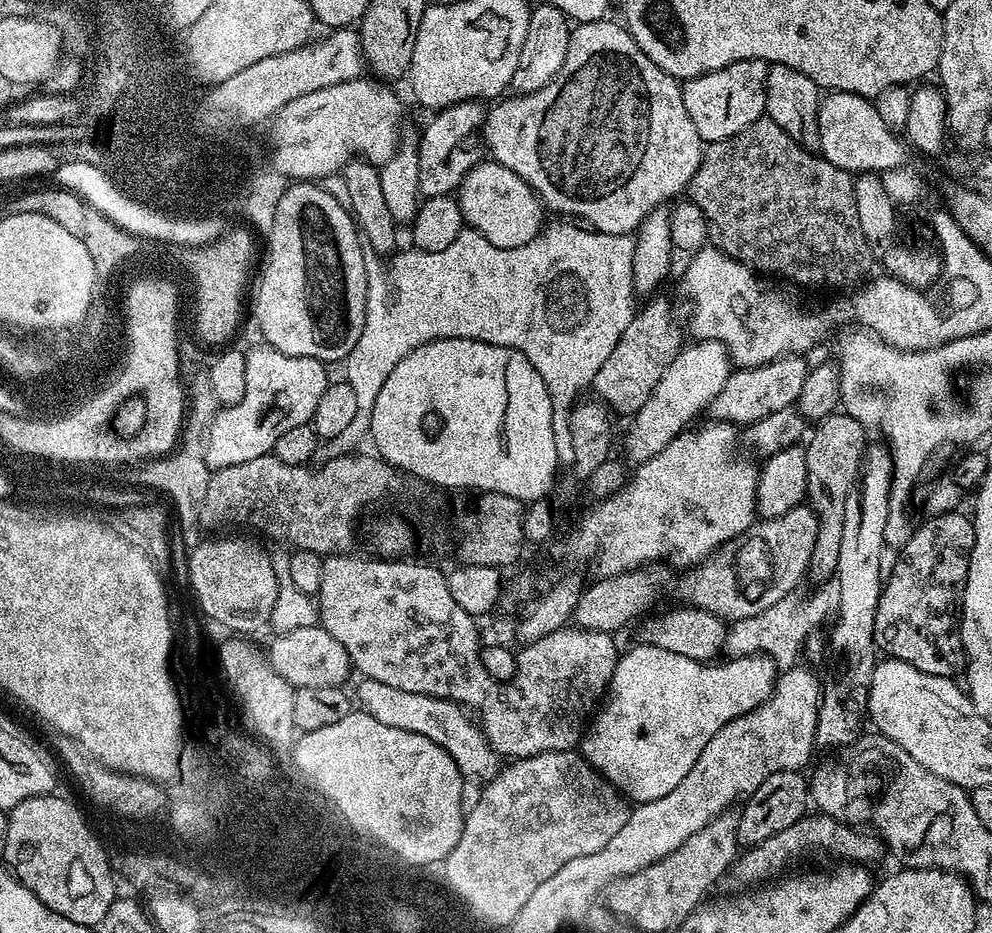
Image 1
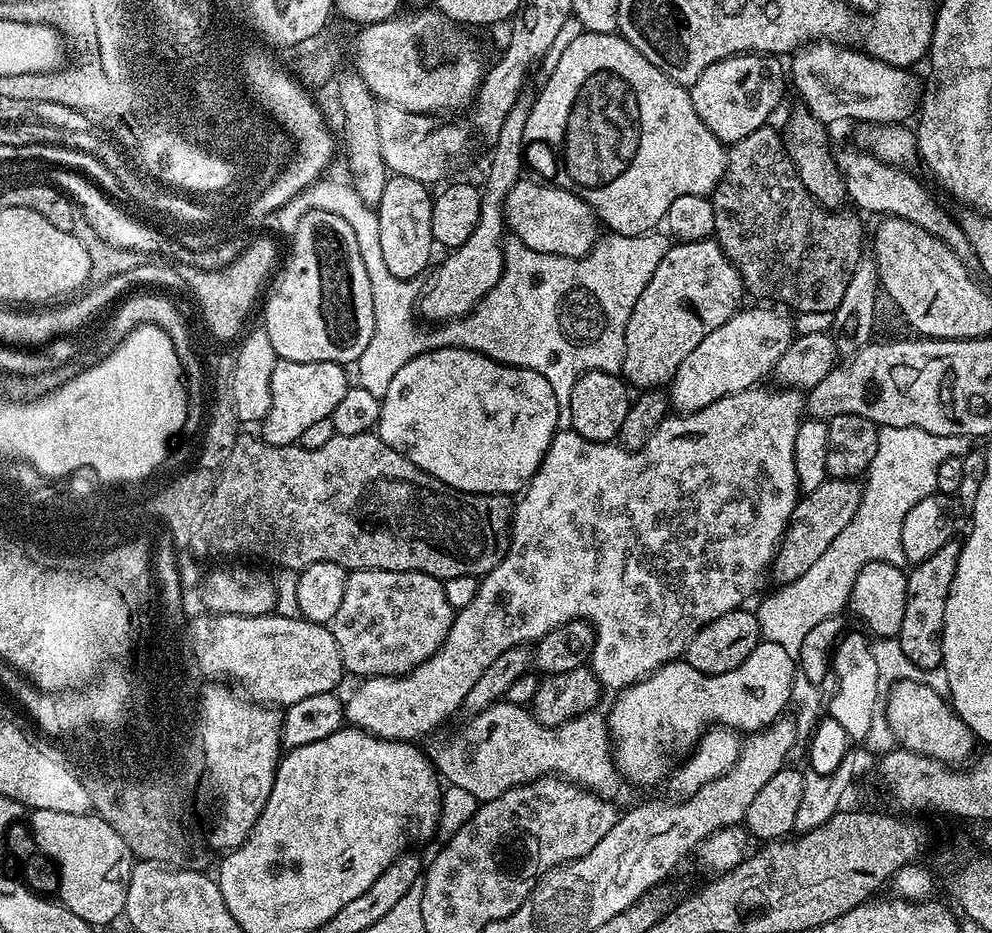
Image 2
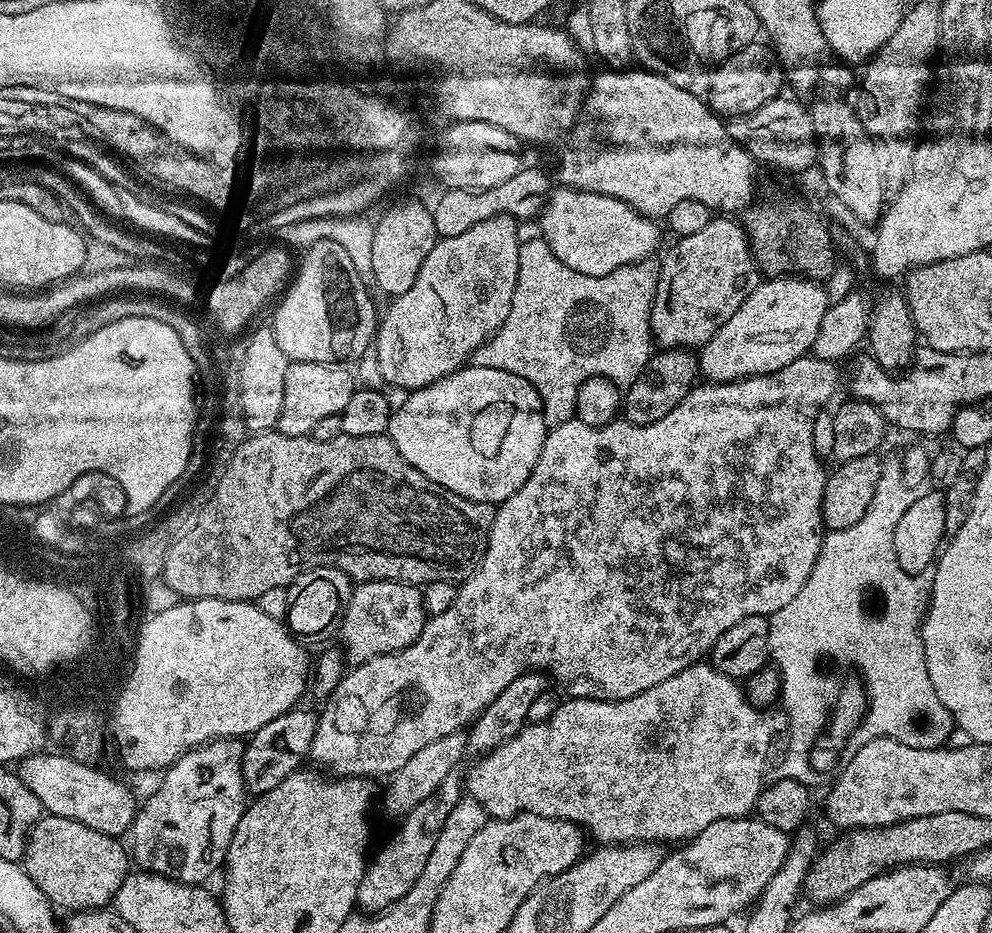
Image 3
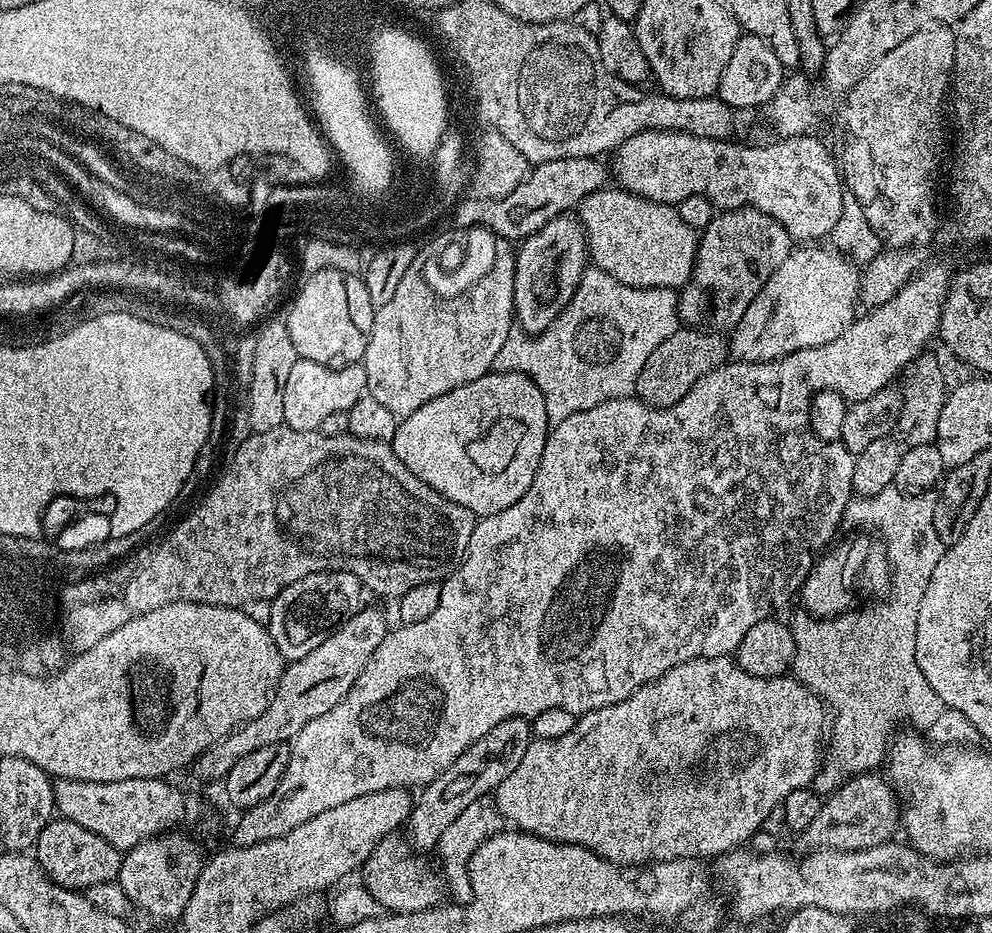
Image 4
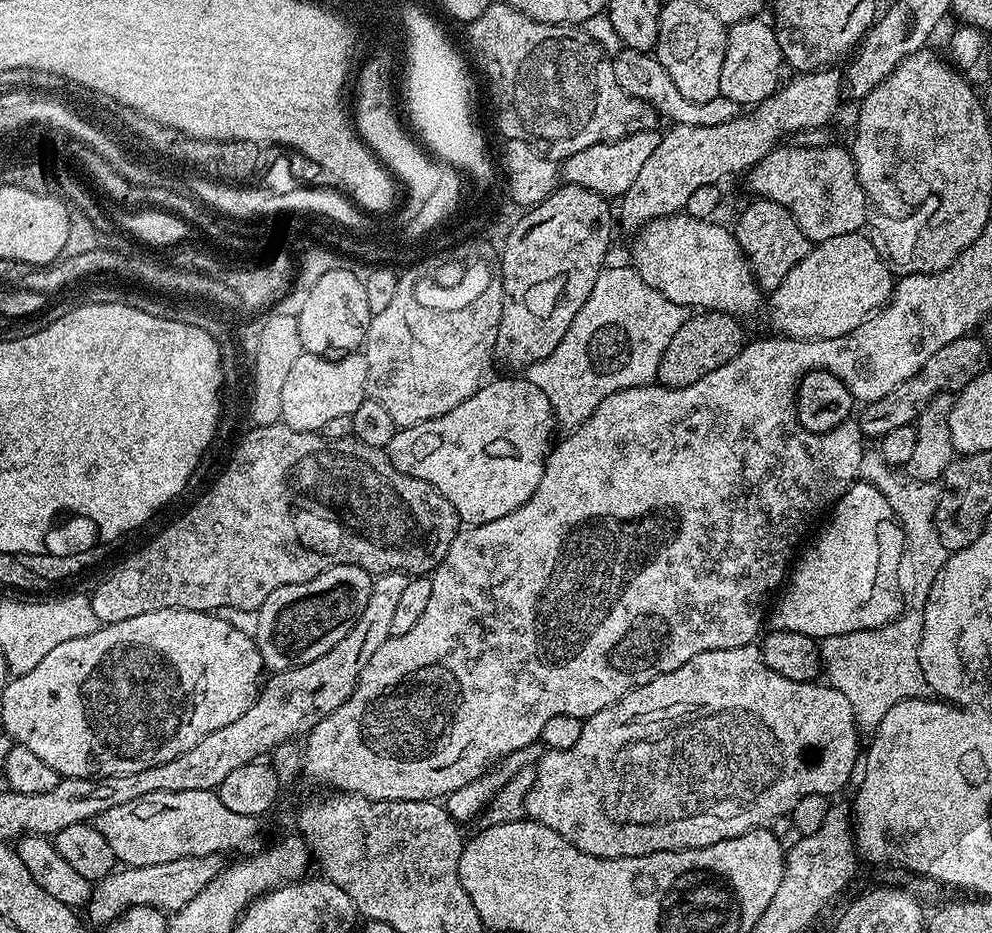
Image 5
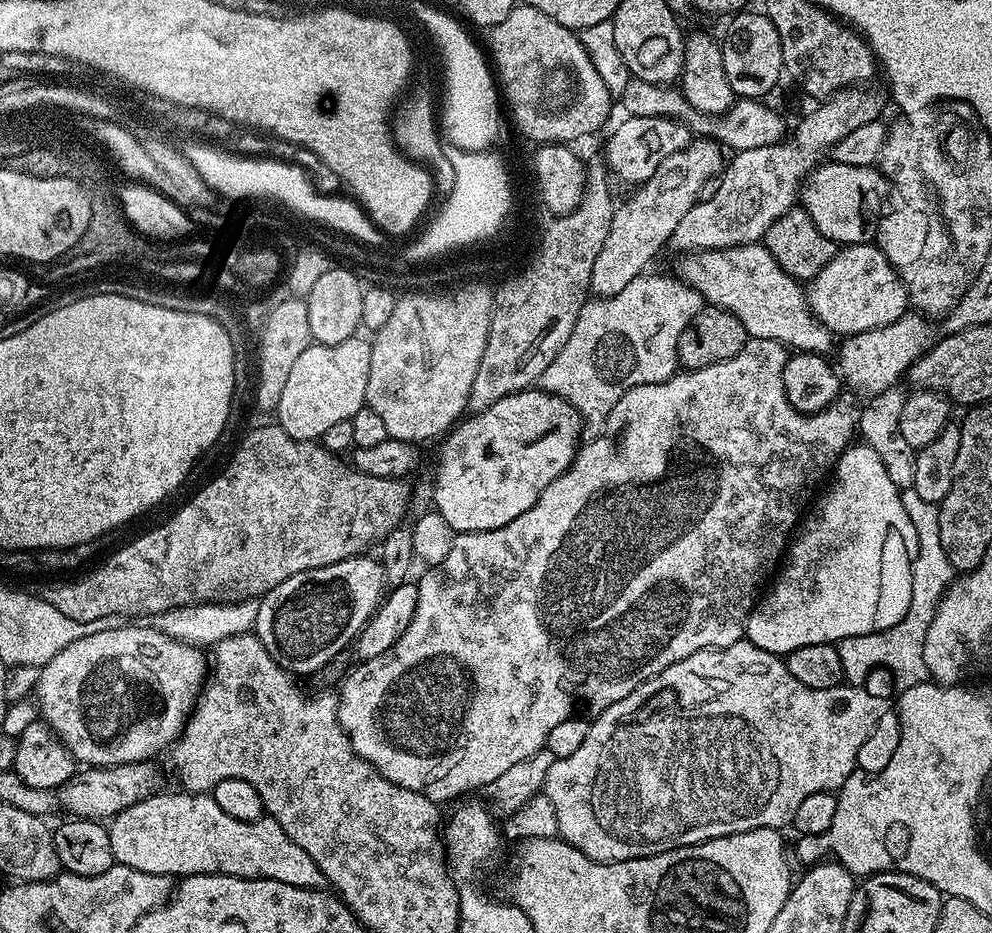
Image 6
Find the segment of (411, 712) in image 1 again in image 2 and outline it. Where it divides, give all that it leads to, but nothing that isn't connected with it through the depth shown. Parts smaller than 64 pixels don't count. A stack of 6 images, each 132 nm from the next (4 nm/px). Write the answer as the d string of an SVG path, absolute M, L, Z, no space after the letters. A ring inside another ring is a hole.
M503 699L469 720L472 721L462 725L445 744L437 746L434 763L437 773L449 785L466 790L479 802L493 800L506 794L506 790L544 776L558 776L617 806L629 803L634 788L616 768L603 711L593 710L551 728L538 722L525 705L509 704Z

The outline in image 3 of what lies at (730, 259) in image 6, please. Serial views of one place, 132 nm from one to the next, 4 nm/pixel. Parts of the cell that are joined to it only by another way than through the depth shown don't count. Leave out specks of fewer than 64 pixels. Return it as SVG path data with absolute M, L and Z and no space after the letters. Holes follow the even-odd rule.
M557 187L544 202L544 211L538 217L539 235L550 246L554 258L578 274L601 276L610 274L627 264L639 264L647 261L648 256L660 244L660 228L651 216L638 214L626 202L613 196L603 196L593 192L583 192L577 188Z

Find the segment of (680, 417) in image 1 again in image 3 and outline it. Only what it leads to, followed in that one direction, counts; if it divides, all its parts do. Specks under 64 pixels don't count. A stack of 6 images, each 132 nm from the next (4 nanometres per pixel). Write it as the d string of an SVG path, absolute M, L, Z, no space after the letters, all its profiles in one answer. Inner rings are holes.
M798 276L765 279L756 287L754 294L750 294L750 298L746 298L746 302L742 302L742 306L738 306L738 310L734 310L730 318L726 318L726 322L716 331L714 338L710 338L710 342L706 342L704 347L699 349L700 376L714 384L725 384L745 380L748 376L777 372L782 370L782 366L790 366L790 362L809 355L814 338L818 338L818 326L822 326L822 318L830 303L830 297L824 287L823 283Z

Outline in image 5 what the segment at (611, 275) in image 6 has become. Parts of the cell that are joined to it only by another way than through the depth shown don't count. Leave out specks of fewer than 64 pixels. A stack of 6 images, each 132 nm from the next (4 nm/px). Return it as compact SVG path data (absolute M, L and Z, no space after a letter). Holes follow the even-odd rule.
M821 70L818 72L801 72L793 75L793 80L788 85L777 87L776 93L768 96L762 103L755 105L752 112L735 116L730 122L721 122L719 126L682 126L672 124L669 132L661 135L654 154L650 154L650 159L642 165L642 170L638 173L638 178L634 178L634 183L630 185L630 190L619 197L618 200L618 220L631 230L639 230L652 220L657 220L663 216L674 216L684 212L686 202L690 202L690 194L694 190L699 190L701 186L720 184L727 176L736 176L747 173L766 154L770 154L773 148L781 143L780 140L787 132L802 134L811 128L825 127L828 119L836 112L836 107L840 104L840 92L842 96L842 76L836 70Z

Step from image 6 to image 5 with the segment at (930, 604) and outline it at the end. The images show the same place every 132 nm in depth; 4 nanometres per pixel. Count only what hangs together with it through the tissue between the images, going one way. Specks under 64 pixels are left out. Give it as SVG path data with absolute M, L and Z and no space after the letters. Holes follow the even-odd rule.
M880 462L877 468L872 468L866 472L866 479L877 490L884 495L886 502L890 502L890 510L894 510L896 521L904 529L904 550L907 563L912 563L912 568L917 572L916 581L912 588L916 592L926 594L938 578L938 570L948 561L949 553L946 546L942 546L942 538L938 534L936 525L936 507L940 497L941 485L935 480L922 482L905 478L903 475L895 476L893 469L889 465ZM919 607L911 608L880 628L825 636L819 641L823 675L828 675L826 680L831 687L846 694L856 715L856 726L861 730L874 730L882 718L886 718L890 706L929 695L930 689L918 662L924 614Z

